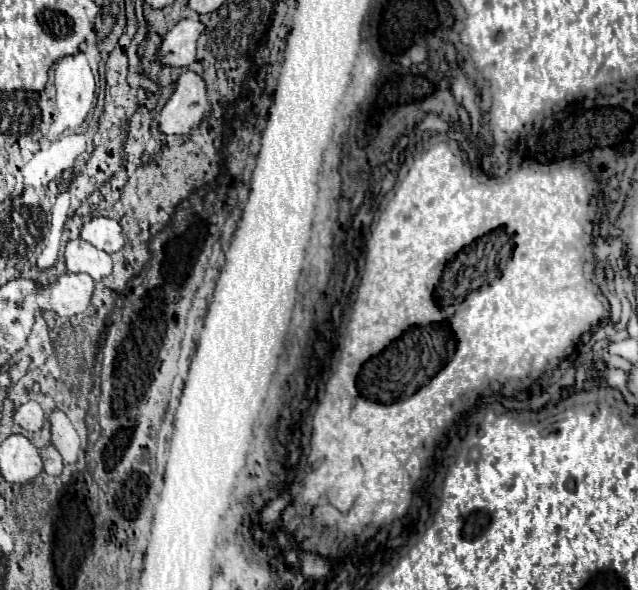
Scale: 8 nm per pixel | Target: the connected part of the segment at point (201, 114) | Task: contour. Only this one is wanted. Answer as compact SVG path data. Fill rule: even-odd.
M184 72L176 90L160 112L160 130L164 134L190 134L210 116L210 102L206 100L206 82L196 72Z

